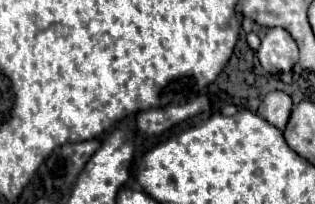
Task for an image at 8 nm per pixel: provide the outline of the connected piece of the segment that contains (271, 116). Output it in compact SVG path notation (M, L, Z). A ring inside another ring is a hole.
M284 91L268 93L258 107L258 115L262 115L268 123L272 123L278 129L286 127L290 111L292 111L292 99Z

